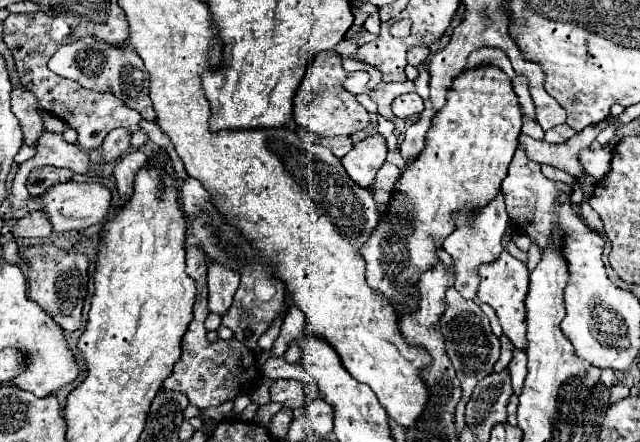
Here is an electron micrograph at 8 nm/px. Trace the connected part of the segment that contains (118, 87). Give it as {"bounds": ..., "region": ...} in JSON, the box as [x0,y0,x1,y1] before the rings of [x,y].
{"bounds":[49,37,155,121],"region":[[[83,37],[77,43],[63,45],[51,59],[49,69],[61,77],[73,79],[95,91],[113,91],[125,105],[137,109],[145,121],[155,121],[153,103],[149,99],[149,75],[141,57],[129,47],[109,47],[95,37]]]}

